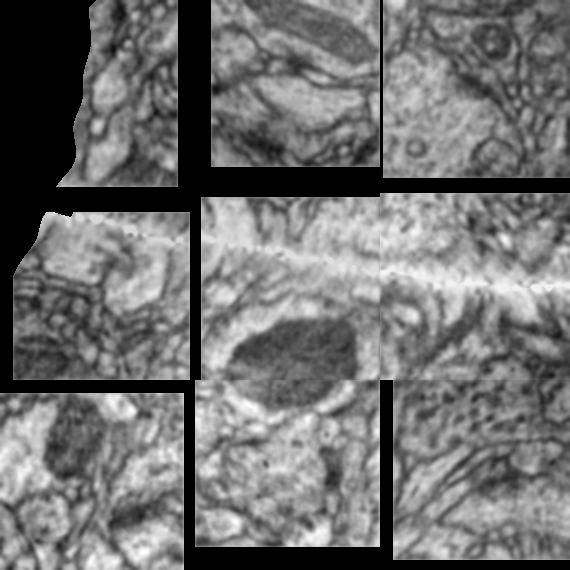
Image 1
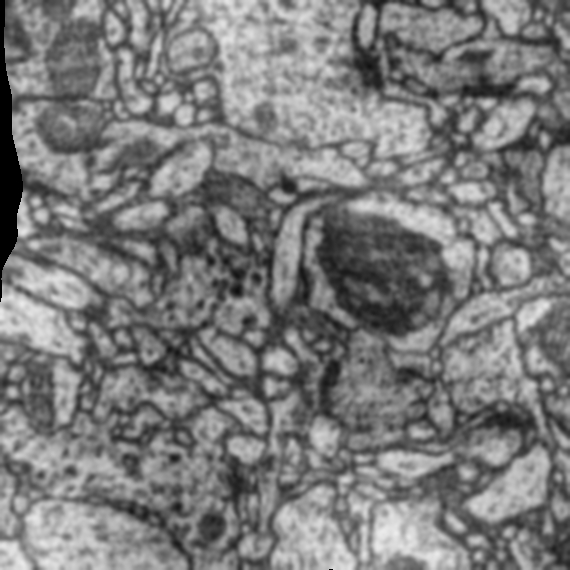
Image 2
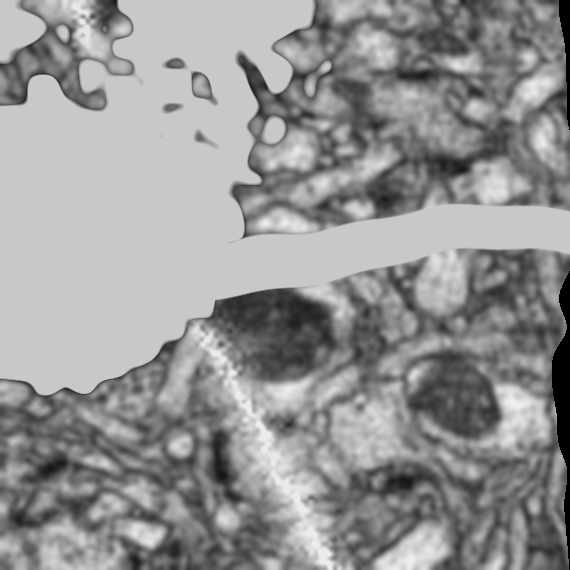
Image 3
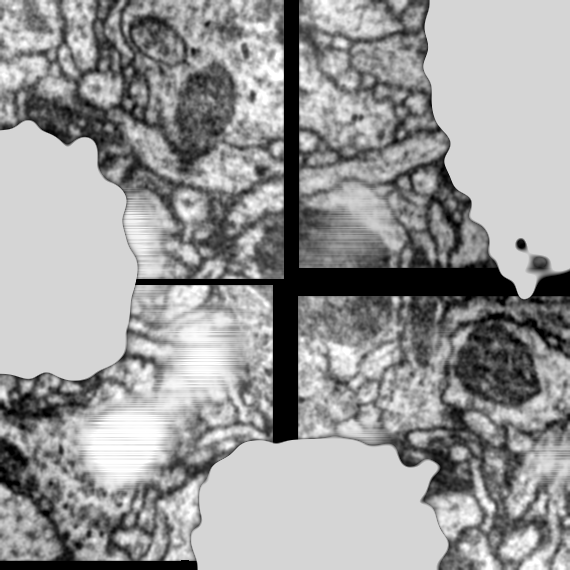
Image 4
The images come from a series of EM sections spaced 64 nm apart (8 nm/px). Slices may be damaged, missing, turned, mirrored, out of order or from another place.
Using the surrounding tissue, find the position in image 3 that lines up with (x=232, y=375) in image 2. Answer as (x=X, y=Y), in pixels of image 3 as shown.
(x=137, y=460)

